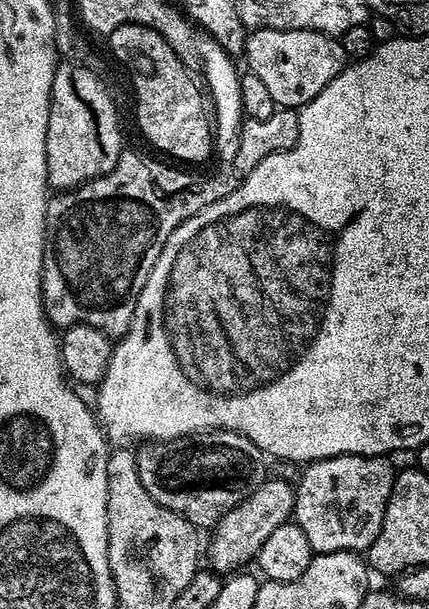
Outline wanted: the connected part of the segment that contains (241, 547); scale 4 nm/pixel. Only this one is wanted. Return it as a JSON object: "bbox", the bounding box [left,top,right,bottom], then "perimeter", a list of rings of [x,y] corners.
{"bbox":[206,476,296,576],"perimeter":[[[269,476],[242,504],[230,508],[226,516],[222,516],[211,527],[212,539],[206,542],[206,562],[211,569],[221,576],[231,575],[239,571],[247,562],[255,559],[256,553],[266,544],[266,540],[282,524],[286,524],[293,517],[296,509],[296,487],[284,478]]]}

